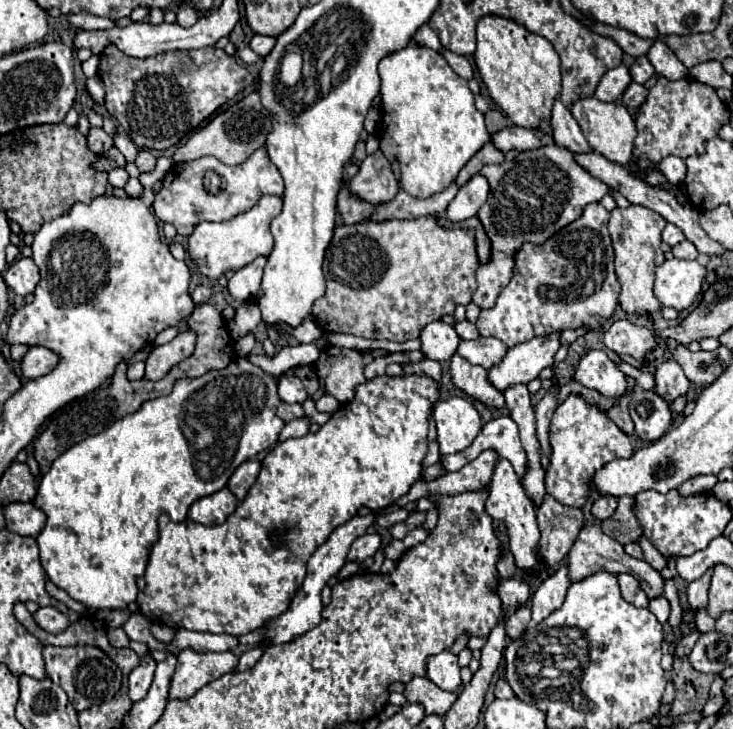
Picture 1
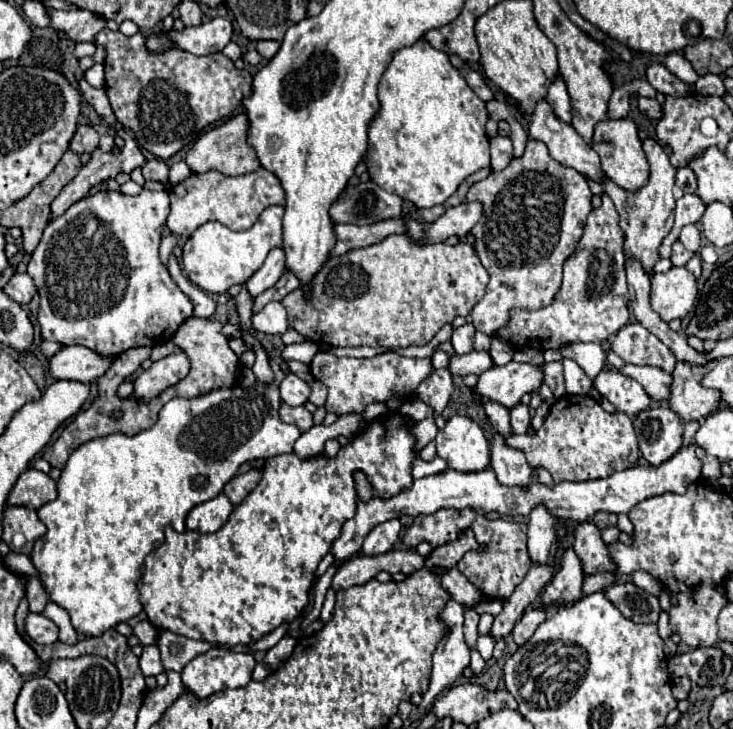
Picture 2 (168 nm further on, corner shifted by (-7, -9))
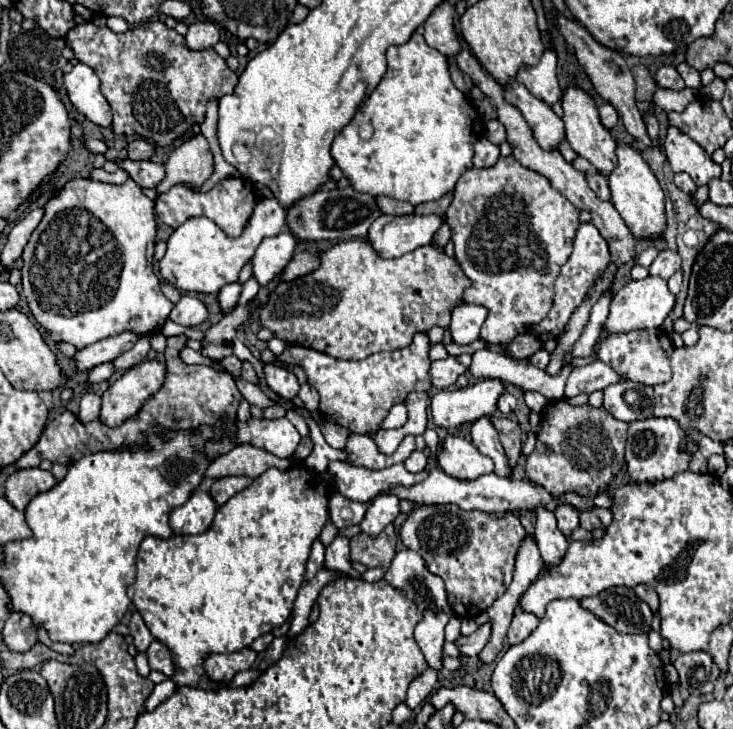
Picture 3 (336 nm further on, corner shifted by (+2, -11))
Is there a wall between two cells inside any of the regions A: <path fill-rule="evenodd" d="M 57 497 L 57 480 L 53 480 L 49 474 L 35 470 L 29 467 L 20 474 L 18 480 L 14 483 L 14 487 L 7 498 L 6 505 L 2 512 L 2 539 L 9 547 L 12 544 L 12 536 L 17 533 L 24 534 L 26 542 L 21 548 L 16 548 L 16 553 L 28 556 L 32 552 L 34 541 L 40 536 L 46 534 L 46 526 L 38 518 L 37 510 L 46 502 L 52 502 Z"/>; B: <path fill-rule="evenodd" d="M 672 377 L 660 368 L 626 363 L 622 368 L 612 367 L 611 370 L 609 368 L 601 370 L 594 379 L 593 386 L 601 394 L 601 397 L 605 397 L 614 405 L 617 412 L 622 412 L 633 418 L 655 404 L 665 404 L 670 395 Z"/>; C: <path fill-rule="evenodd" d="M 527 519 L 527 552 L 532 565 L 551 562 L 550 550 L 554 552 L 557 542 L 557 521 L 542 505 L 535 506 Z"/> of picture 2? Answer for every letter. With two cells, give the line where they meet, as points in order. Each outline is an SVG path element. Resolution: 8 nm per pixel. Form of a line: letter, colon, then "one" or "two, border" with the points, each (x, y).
A: two, border (6, 505), (25, 505), (36, 510)
B: two, border (616, 369), (636, 380), (656, 403)
C: one

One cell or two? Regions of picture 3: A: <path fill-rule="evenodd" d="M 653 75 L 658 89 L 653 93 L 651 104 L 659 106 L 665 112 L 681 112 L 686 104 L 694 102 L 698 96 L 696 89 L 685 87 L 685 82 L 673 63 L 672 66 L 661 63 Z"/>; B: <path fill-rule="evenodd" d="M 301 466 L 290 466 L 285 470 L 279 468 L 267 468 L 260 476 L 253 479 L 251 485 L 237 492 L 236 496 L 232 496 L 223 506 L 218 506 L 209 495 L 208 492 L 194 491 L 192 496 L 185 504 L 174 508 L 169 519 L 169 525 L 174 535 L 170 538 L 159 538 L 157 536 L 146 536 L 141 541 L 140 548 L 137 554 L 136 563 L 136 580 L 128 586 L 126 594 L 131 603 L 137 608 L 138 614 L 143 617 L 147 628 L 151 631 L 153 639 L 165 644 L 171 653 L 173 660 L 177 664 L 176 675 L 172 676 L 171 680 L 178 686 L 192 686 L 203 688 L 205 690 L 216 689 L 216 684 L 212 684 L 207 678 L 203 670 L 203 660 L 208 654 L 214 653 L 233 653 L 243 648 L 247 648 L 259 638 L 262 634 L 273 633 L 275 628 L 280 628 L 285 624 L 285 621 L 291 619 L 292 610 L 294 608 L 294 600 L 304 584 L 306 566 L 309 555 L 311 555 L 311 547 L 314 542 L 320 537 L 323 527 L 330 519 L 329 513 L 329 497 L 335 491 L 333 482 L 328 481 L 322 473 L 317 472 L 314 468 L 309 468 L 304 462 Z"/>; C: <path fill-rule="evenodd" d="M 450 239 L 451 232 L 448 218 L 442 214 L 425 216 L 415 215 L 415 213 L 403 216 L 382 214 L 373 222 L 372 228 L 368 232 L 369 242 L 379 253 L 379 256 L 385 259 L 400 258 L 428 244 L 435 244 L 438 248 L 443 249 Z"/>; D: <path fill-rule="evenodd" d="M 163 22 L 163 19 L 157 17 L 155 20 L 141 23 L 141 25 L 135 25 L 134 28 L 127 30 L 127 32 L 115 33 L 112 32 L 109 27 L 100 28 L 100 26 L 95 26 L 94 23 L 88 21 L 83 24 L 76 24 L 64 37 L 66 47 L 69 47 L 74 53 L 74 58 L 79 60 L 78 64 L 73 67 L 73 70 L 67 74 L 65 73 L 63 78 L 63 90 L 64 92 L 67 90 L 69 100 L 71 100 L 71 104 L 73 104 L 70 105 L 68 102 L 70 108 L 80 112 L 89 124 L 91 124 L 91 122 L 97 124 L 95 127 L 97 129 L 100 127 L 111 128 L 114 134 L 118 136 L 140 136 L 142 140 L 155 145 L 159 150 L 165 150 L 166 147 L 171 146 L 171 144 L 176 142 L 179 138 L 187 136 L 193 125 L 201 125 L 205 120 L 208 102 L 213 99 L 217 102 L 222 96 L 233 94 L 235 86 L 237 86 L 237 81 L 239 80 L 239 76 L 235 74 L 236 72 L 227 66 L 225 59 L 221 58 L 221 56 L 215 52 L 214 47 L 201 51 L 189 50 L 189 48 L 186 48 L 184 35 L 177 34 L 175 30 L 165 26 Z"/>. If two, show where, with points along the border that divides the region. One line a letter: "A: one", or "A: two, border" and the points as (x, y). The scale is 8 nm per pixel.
A: two, border (685, 87), (678, 91), (658, 88)
B: two, border (218, 507), (212, 522), (205, 531), (193, 534), (174, 534)
C: two, border (444, 216), (443, 222), (432, 238), (433, 243)
D: two, border (79, 62), (86, 63), (93, 70), (99, 81), (100, 92), (112, 112), (111, 127)

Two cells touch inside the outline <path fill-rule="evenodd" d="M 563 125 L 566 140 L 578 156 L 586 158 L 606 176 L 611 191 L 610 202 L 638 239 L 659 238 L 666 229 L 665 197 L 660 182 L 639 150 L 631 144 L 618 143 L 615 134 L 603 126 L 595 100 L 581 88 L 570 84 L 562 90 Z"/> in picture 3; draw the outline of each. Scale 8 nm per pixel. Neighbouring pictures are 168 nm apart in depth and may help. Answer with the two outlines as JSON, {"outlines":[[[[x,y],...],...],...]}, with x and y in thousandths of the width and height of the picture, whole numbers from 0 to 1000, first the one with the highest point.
{"outlines":[[[[778,115],[767,123],[765,145],[768,145],[768,171],[771,171],[772,192],[778,203],[789,214],[799,217],[816,236],[828,241],[842,225],[839,184],[823,173],[812,137],[793,121]]],[[[840,198],[840,214],[842,225],[827,241],[834,262],[834,280],[853,302],[853,307],[857,307],[862,321],[872,329],[899,326],[909,314],[909,263],[903,262],[900,250],[889,236],[889,230],[880,222],[873,207],[861,198]]]]}

